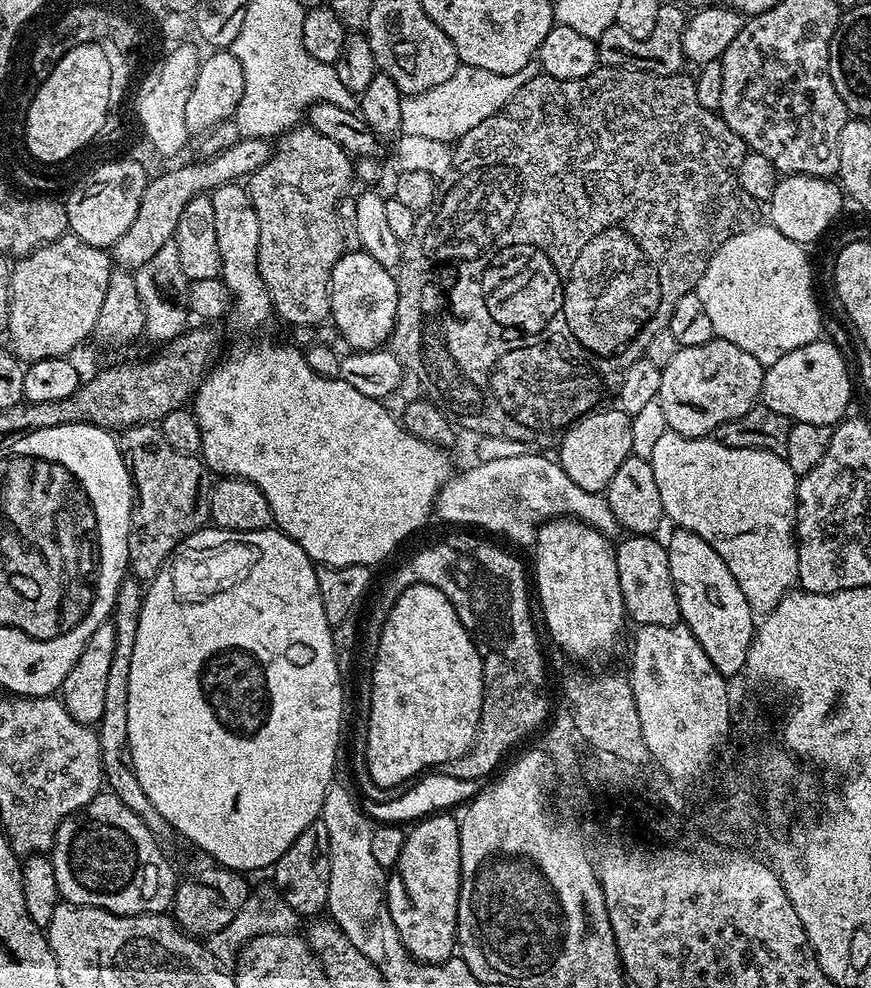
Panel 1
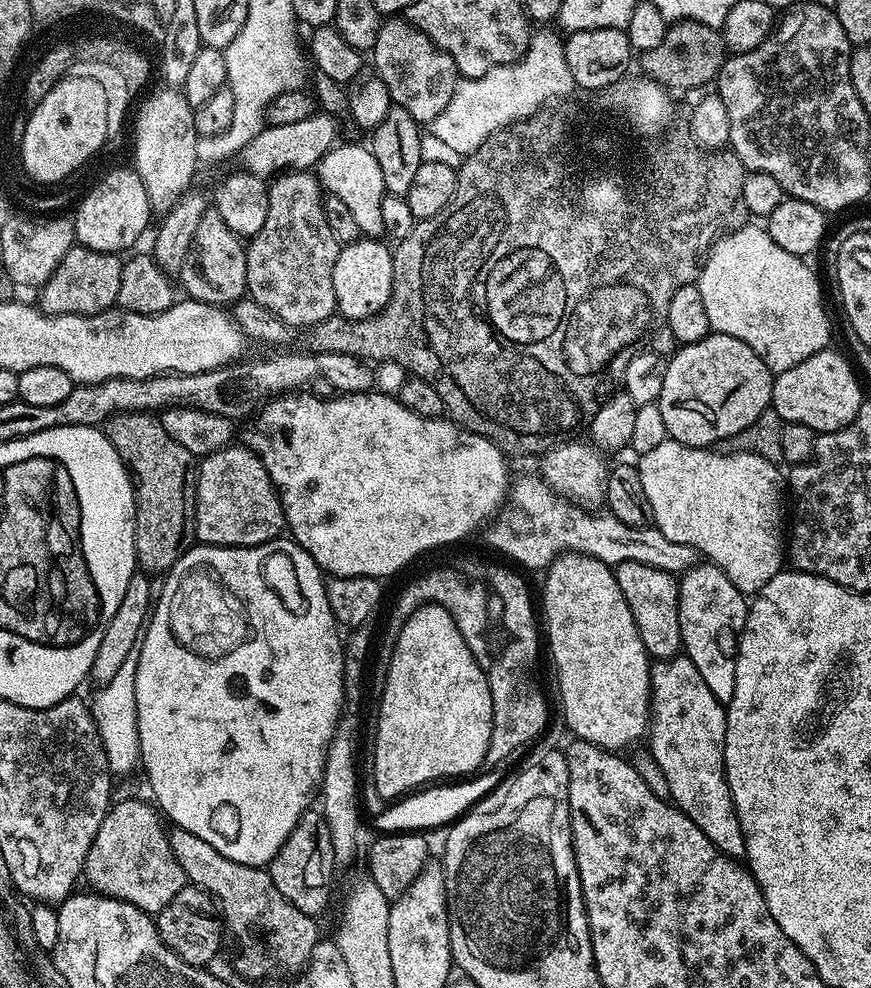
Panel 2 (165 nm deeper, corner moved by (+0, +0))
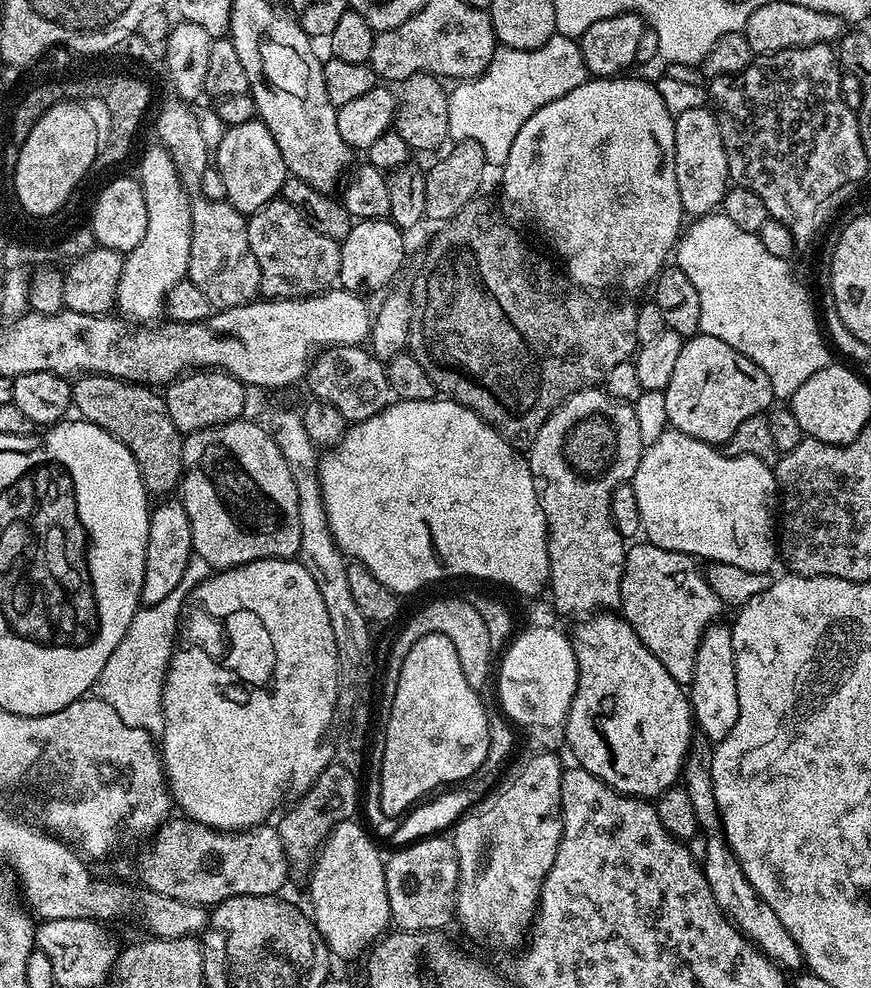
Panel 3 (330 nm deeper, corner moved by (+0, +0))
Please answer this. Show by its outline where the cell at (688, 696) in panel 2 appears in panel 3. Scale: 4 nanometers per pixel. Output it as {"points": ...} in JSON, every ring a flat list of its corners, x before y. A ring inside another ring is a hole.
{"points":[[703,743,691,745,688,759,682,769,682,786,690,794,690,803,694,806,694,814,698,818,700,828,708,835,704,844,704,860,702,856,702,871,706,882,712,891,714,902,720,911,734,925,737,932,745,940,751,942,772,963,780,965,781,969,801,967,804,956,798,950,794,938,790,938,790,930,782,926,778,914,770,910,770,906,756,893,754,886,746,878,736,855,730,851,724,841,724,833,720,831,720,816,716,812,714,788,712,786,712,757,709,749]]}

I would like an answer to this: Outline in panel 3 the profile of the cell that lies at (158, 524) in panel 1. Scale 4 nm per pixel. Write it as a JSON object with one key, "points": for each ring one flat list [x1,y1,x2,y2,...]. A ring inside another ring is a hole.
{"points":[[80,374,71,381,72,408,83,419,106,430,134,458,144,483,145,492,156,498,164,498,177,487,184,471,184,441,182,433,174,426,170,410,163,395,155,387,119,380,117,376]]}

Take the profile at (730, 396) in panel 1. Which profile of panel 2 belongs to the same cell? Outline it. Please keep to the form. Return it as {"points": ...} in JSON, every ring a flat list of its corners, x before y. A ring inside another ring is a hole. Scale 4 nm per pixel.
{"points":[[712,332,698,342,677,347,669,359,658,401,669,437,691,448,712,448,746,430,770,407,773,379,766,362,730,334]]}

